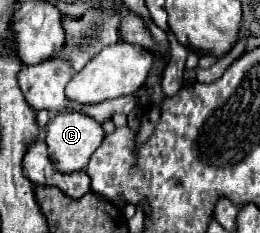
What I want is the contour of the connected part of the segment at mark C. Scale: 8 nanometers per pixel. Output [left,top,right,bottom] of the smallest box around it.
[46,112,104,172]

